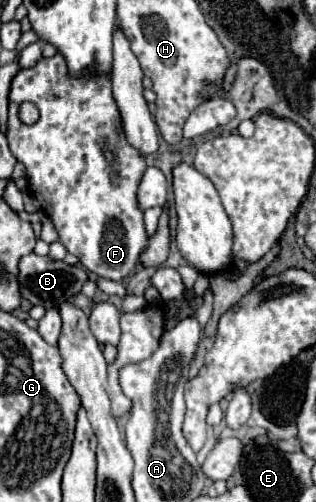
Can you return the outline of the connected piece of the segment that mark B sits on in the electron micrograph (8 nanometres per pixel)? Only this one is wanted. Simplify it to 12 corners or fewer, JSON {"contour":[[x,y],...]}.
{"contour":[[29,253],[19,261],[21,297],[45,309],[71,301],[87,271]]}

